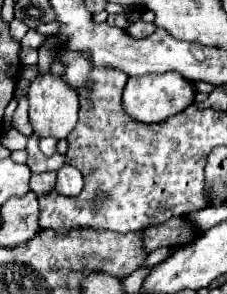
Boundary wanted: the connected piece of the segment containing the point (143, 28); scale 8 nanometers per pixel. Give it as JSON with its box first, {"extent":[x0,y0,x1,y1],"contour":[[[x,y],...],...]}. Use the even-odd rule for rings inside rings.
{"extent":[125,21,155,39],"contour":[[[137,21],[137,23],[131,23],[125,31],[131,33],[131,37],[135,39],[141,39],[141,37],[147,37],[155,31],[155,25],[153,23],[145,23],[145,21]]]}

